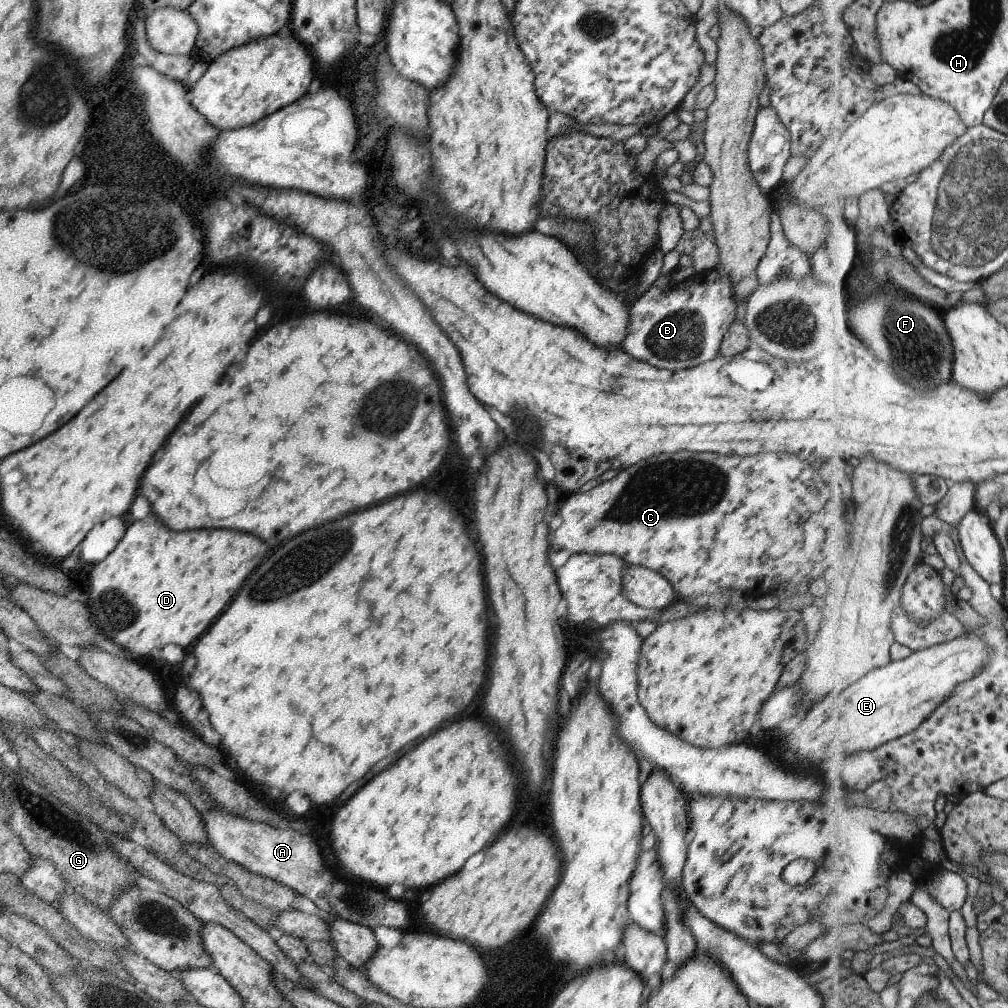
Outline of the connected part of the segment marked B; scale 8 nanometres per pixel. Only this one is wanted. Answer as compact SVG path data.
M713 268L694 273L686 280L667 284L663 288L650 286L640 298L631 304L628 312L628 334L620 344L621 348L651 366L676 371L696 367L718 356L720 342L735 316L737 303L731 299L728 274Z

